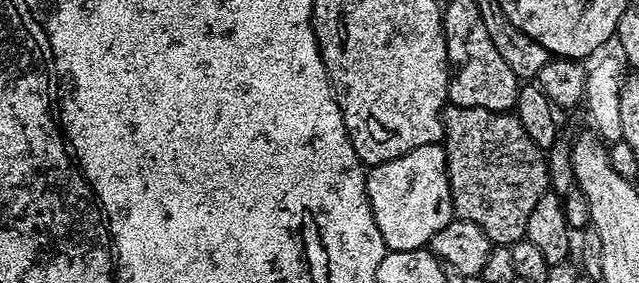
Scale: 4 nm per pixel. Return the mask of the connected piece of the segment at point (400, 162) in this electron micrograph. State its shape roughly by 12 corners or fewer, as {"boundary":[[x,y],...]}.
{"boundary":[[441,144],[372,165],[365,189],[390,252],[455,219]]}

